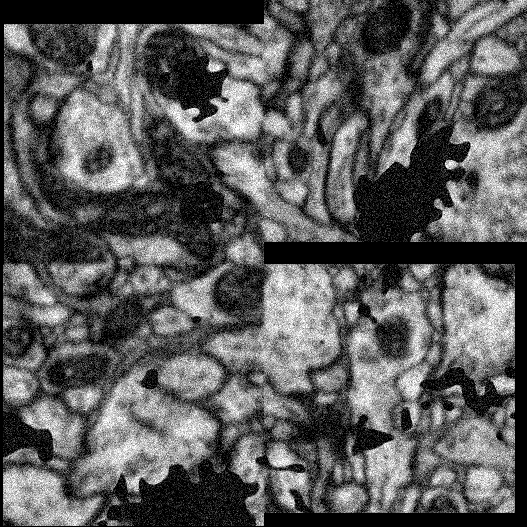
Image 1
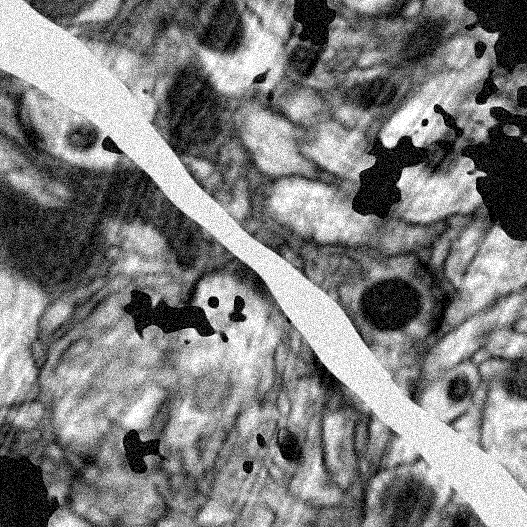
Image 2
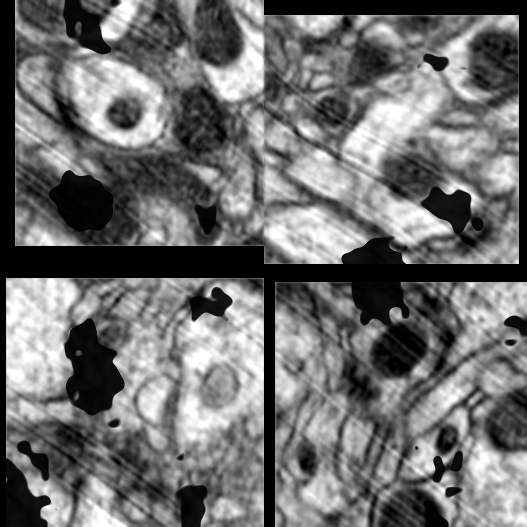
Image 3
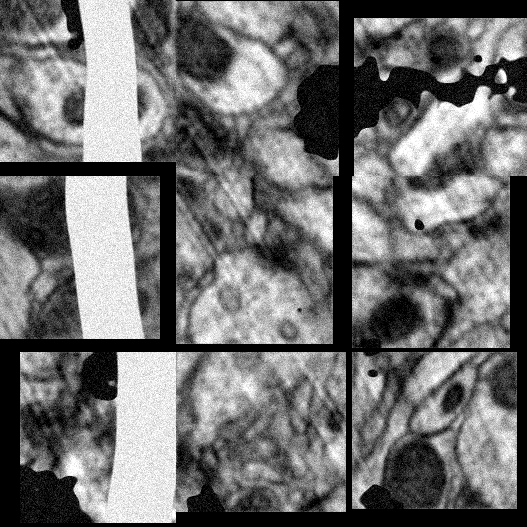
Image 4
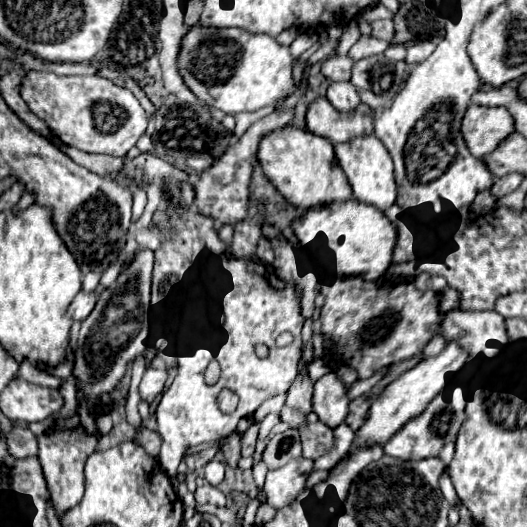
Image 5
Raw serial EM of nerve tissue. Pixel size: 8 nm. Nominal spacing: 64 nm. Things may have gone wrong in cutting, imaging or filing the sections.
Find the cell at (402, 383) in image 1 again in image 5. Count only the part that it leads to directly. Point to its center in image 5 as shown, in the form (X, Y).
(154, 382)

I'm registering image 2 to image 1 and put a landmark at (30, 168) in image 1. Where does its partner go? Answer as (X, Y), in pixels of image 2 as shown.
(16, 149)

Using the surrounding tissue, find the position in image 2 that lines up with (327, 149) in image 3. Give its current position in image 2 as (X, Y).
(365, 131)

